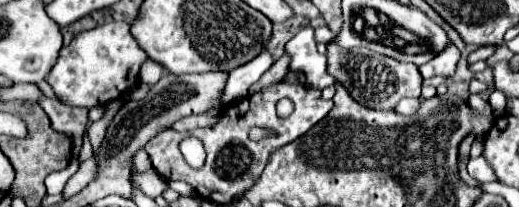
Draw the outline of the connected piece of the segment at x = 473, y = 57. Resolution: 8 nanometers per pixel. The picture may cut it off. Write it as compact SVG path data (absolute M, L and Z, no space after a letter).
M482 45L482 47L478 47L474 53L470 53L468 63L476 63L476 61L480 61L480 59L488 59L494 51L496 51L494 45Z

